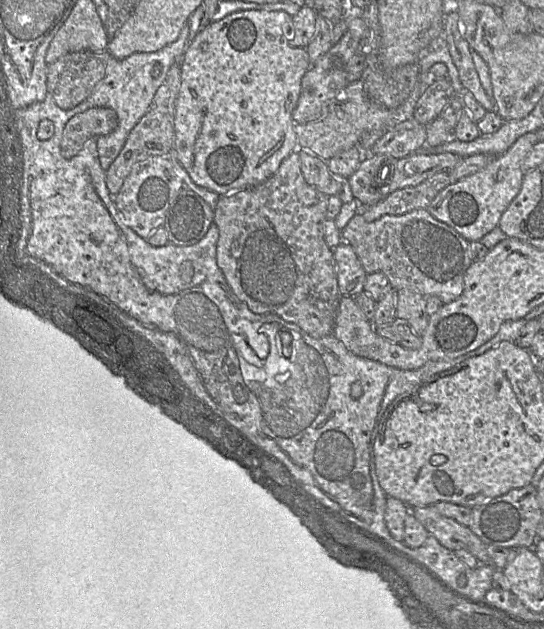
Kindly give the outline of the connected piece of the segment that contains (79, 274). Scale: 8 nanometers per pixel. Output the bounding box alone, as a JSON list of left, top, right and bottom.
[16,23,527,602]

